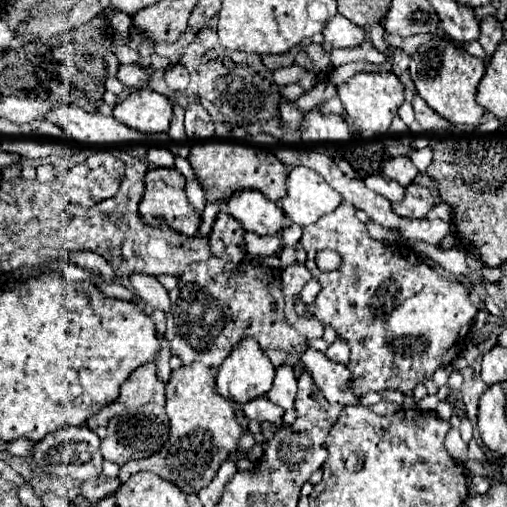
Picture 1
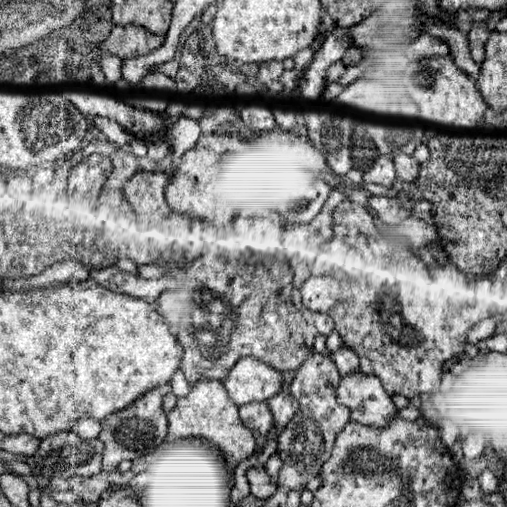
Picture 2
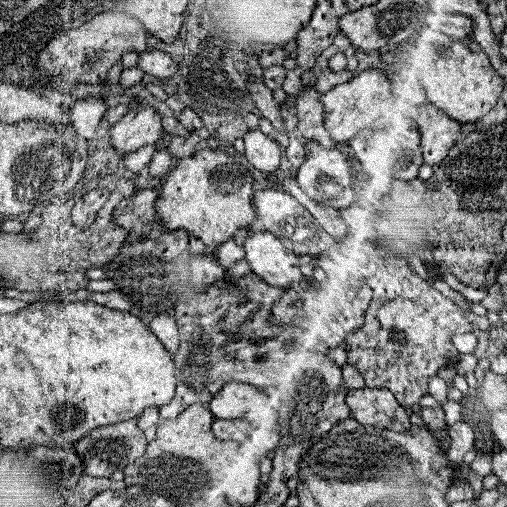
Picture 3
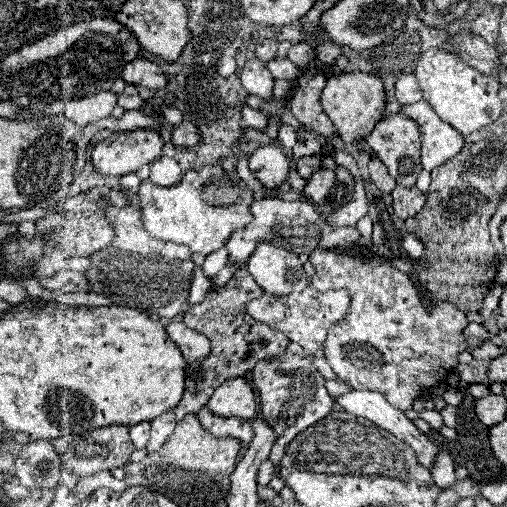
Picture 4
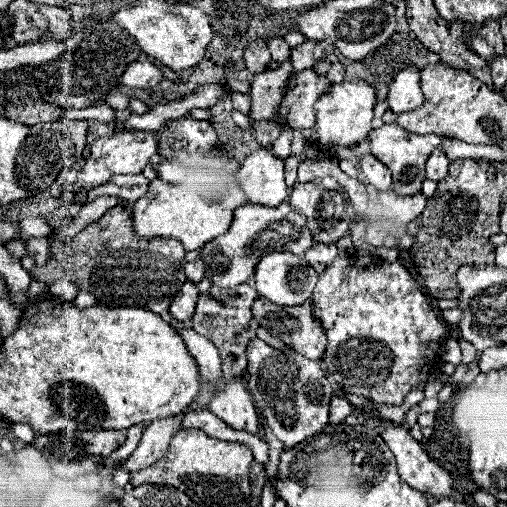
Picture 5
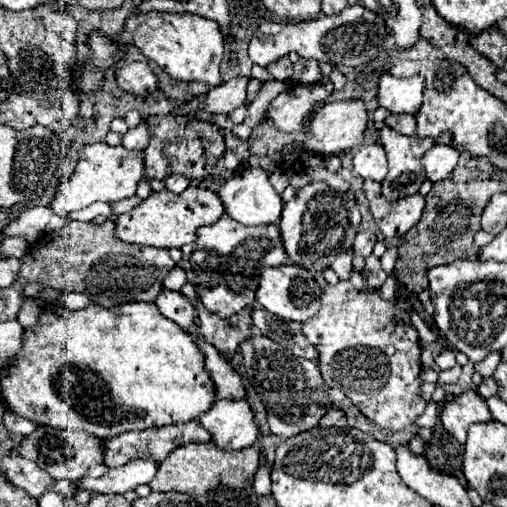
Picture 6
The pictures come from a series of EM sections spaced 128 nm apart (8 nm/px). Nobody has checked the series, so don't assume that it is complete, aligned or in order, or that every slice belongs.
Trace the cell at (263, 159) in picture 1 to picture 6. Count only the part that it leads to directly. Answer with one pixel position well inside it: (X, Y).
(166, 220)

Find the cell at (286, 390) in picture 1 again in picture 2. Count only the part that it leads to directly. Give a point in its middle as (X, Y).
(283, 408)

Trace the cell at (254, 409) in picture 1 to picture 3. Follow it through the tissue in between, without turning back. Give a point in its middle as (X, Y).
(230, 430)

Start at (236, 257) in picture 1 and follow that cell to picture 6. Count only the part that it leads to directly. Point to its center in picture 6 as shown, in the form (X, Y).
(174, 306)

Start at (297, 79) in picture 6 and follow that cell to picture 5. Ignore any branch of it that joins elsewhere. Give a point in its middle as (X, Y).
(306, 56)

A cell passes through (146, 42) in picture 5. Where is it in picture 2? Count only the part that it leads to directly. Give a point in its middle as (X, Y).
(139, 3)

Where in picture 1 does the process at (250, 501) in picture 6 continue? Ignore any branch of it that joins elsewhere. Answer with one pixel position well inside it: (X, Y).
(203, 429)

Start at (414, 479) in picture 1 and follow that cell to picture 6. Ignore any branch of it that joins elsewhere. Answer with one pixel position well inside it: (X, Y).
(343, 479)

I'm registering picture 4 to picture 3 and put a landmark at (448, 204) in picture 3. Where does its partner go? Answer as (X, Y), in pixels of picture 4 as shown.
(449, 204)

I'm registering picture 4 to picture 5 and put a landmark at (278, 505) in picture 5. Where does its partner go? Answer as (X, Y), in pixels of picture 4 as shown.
(269, 493)

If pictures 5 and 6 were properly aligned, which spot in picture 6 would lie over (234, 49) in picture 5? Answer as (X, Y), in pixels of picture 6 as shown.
(240, 58)

